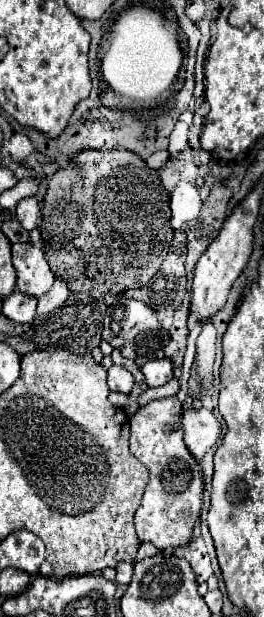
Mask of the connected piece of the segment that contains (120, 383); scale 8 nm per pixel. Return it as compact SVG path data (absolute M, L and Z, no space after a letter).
M111 366L107 384L109 384L111 392L129 394L131 388L133 388L133 374L127 368L123 368L123 366Z

